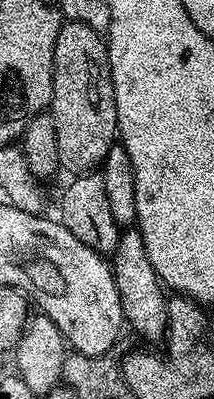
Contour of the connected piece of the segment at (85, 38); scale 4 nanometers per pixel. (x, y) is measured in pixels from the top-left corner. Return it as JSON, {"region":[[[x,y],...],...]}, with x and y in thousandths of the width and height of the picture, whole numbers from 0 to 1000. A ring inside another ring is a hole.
{"region":[[[299,53],[285,80],[266,80],[266,110],[248,120],[248,241],[238,243],[229,283],[248,301],[248,321],[266,321],[266,391],[276,393],[280,419],[299,429],[313,424],[318,439],[332,441],[397,436],[477,419],[509,371],[542,363],[556,313],[547,311],[547,261],[528,251],[528,201],[519,198],[509,160],[500,158],[500,108],[486,88],[453,83],[435,70],[416,70],[416,60]]]}

